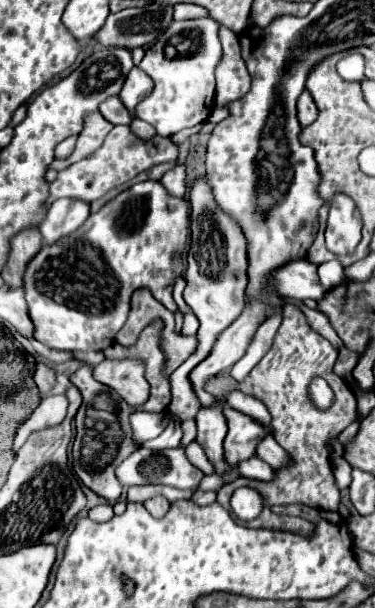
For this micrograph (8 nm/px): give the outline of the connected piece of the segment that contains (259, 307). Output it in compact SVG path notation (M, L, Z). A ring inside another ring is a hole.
M260 299L260 301L254 301L250 307L246 307L246 309L242 311L242 315L240 315L226 331L222 331L222 335L216 339L216 343L214 343L210 355L208 355L204 361L200 361L200 363L190 371L192 389L194 389L194 393L196 393L196 397L198 397L198 401L200 401L202 405L214 403L214 397L212 397L208 391L204 391L208 379L210 379L212 375L220 373L222 369L230 369L238 359L242 359L242 355L246 353L246 349L248 349L248 345L250 345L250 341L252 341L252 335L256 333L256 329L260 327L260 323L262 323L262 319L264 319L264 315L266 315L266 309L268 309L268 307L266 307L266 303L264 303L262 299Z

